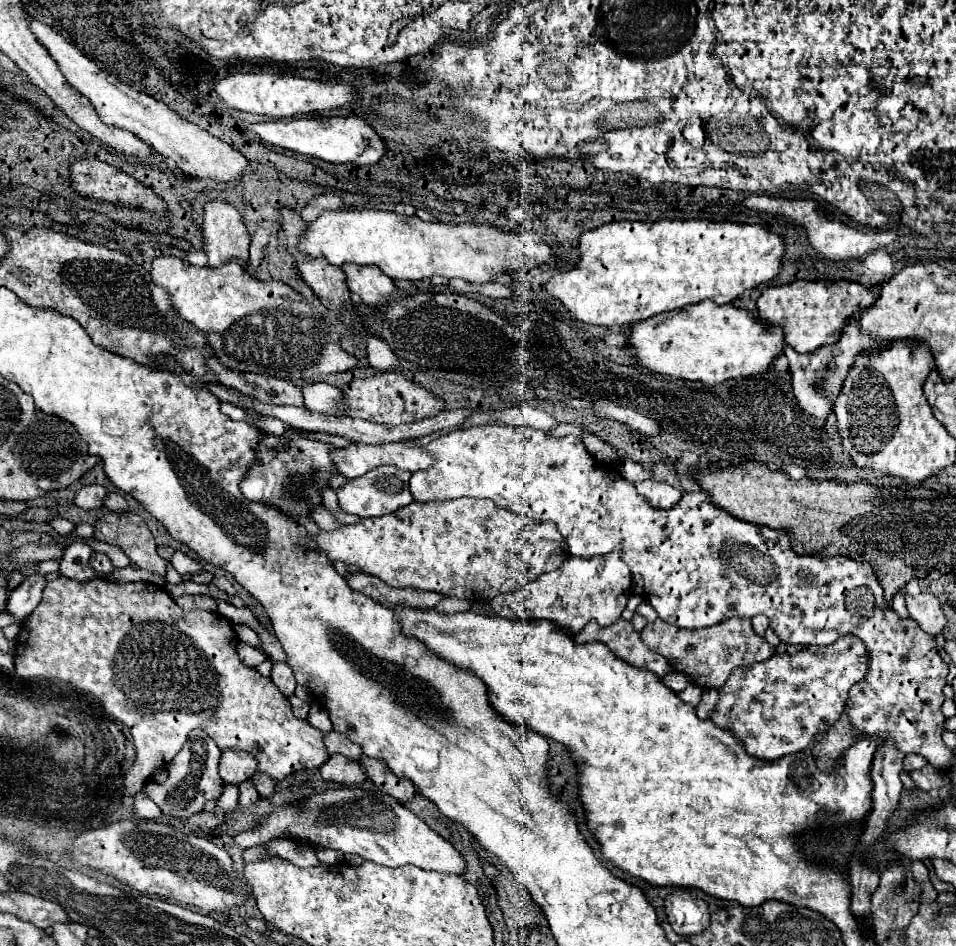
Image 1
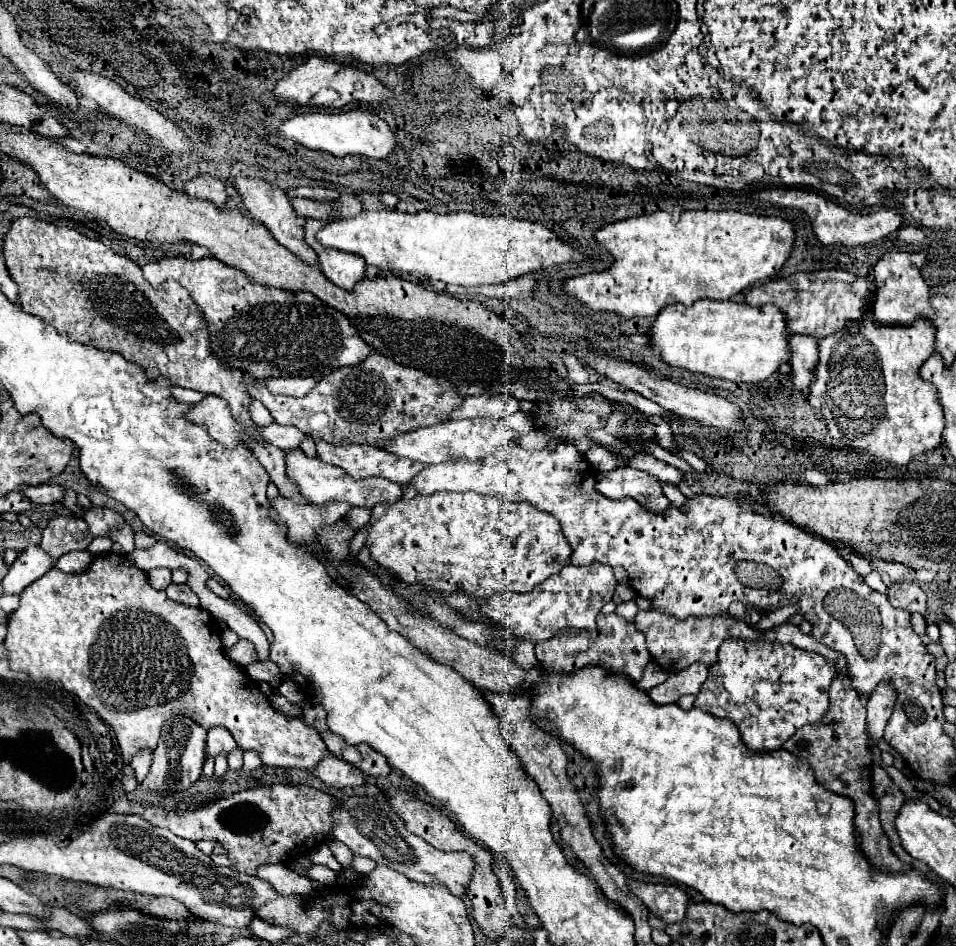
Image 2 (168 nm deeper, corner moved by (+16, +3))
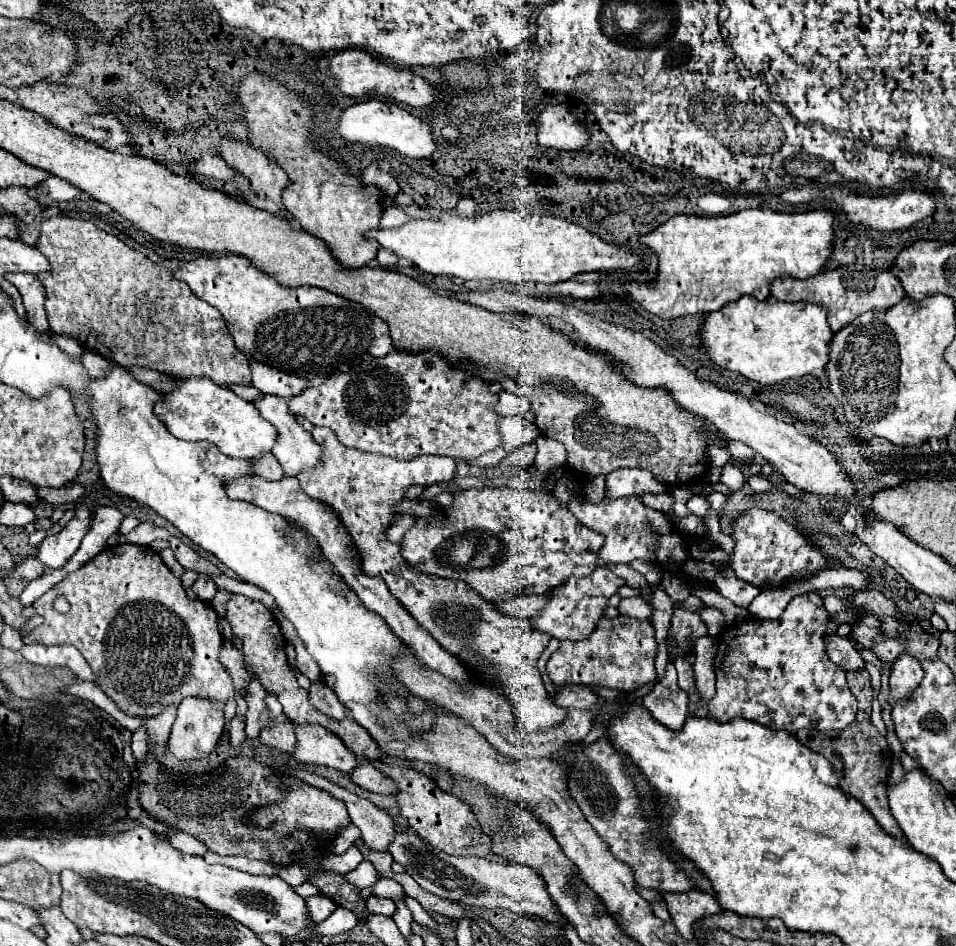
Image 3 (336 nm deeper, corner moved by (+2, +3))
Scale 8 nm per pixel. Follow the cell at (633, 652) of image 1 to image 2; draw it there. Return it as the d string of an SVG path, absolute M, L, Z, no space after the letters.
M600 614L596 618L596 630L580 630L578 634L572 628L558 632L552 640L536 644L536 658L548 672L572 674L586 666L602 666L610 674L622 674L632 682L638 682L646 664L650 662L650 652L644 642L644 634L636 626L618 614Z

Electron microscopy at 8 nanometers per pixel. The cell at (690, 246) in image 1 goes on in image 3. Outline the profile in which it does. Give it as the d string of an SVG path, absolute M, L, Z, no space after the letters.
M740 210L728 216L686 216L676 214L660 224L656 230L640 236L658 256L656 276L648 282L624 282L626 294L638 302L644 310L660 318L678 318L688 314L706 314L720 310L726 302L738 300L742 294L750 294L756 300L766 300L770 284L778 276L810 278L828 264L832 248L832 214L828 210L810 210L800 214L782 214L774 210Z

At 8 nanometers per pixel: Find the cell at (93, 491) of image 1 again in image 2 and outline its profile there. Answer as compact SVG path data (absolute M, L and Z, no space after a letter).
M22 484L20 492L36 504L54 504L62 500L62 486L52 486L52 484L40 484L40 486L30 486L30 484Z

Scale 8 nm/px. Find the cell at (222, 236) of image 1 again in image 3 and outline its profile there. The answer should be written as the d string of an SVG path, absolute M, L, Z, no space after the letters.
M204 154L198 162L196 162L196 174L202 174L206 178L214 178L214 180L222 180L228 182L234 176L234 170L226 166L226 162L220 156L214 154Z

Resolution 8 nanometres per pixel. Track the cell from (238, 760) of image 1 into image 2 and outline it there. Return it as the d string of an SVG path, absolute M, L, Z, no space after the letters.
M214 726L208 730L208 740L206 740L208 756L216 756L220 752L232 752L234 748L236 748L236 742L226 728Z

